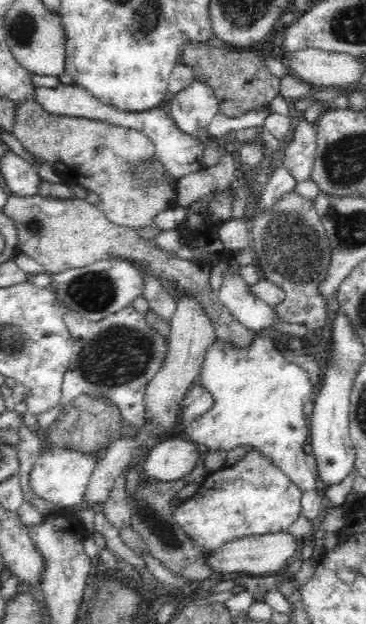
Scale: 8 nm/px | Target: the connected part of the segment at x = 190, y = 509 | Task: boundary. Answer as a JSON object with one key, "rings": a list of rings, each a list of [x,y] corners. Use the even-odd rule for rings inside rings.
{"rings":[[[248,452],[231,467],[210,472],[197,491],[173,507],[173,519],[201,549],[218,548],[226,540],[286,532],[301,515],[303,490],[260,452]]]}

